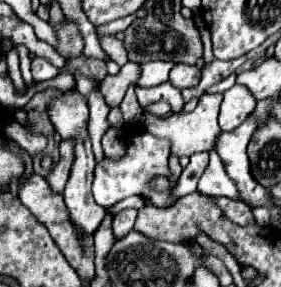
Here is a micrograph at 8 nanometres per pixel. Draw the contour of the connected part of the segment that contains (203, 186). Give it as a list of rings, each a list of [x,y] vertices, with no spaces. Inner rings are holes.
[[[214,149],[210,151],[210,163],[208,163],[204,175],[198,181],[198,191],[202,195],[216,195],[216,197],[230,197],[230,199],[244,201],[238,195],[238,189],[236,189],[234,181],[226,175],[224,165],[222,165],[218,153],[214,153]]]

